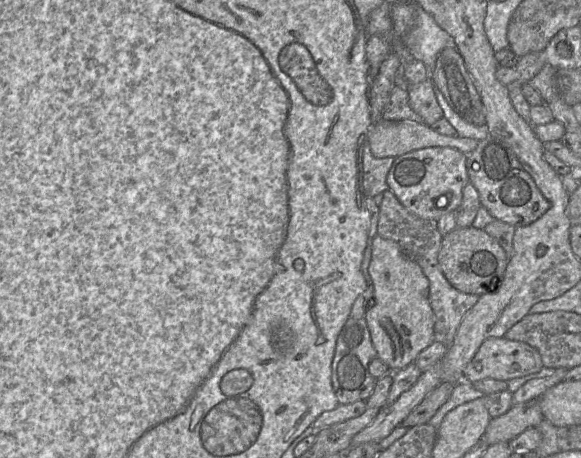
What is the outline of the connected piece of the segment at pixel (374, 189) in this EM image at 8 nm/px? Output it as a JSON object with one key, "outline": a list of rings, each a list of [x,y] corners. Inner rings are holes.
{"outline":[[[366,144],[363,151],[363,189],[367,197],[374,197],[389,189],[387,175],[395,158],[376,158],[369,144]]]}

